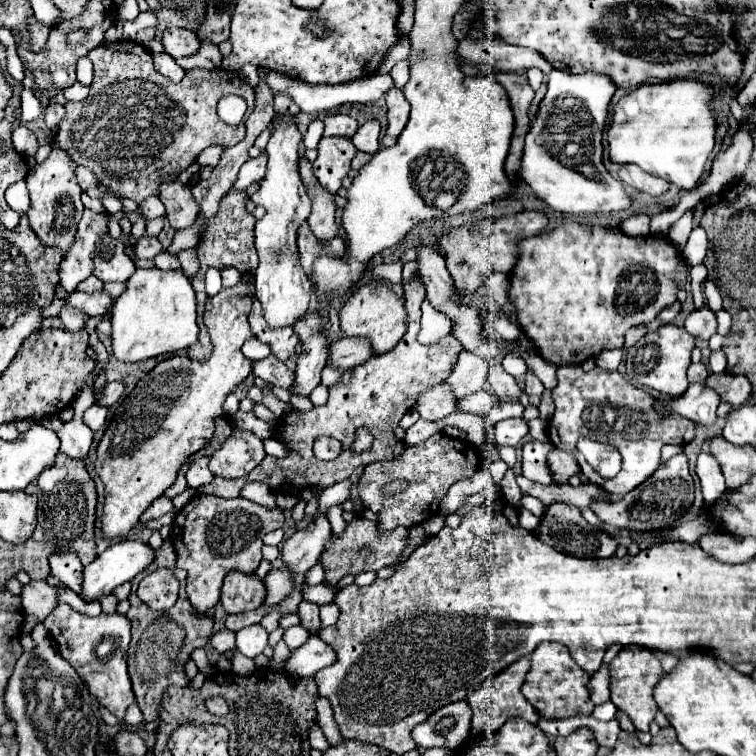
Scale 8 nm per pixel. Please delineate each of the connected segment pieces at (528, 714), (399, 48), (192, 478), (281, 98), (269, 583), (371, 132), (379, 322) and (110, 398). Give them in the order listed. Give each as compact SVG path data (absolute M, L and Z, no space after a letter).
M520 658L520 660L512 662L510 666L506 666L500 674L492 674L486 682L482 682L480 688L470 690L470 694L466 696L466 702L472 708L472 730L496 732L508 718L524 718L524 720L528 720L532 724L536 724L540 720L534 706L520 692L528 668L530 668L530 660Z
M402 36L398 40L398 44L388 52L386 60L384 60L384 66L380 66L380 74L388 74L388 70L398 62L398 60L406 60L410 54L410 42L408 42L408 36Z
M202 456L202 458L194 460L194 462L190 464L188 474L186 474L188 488L192 488L194 492L198 492L198 488L202 488L202 486L210 484L210 482L212 482L212 478L214 478L214 476L208 472L208 458L206 458L206 456Z
M274 94L274 110L278 114L300 114L300 108L296 106L296 102L288 96L288 94Z
M286 568L276 570L276 572L270 572L264 582L266 582L266 590L268 590L266 600L264 600L264 606L278 604L292 590L292 576L290 576L290 572Z
M368 120L364 126L360 126L356 130L356 134L352 136L352 142L354 142L356 150L376 154L380 150L378 138L380 138L380 122L378 120Z
M373 280L362 285L346 300L346 304L340 310L340 324L344 334L348 336L366 336L372 342L374 354L384 354L392 350L402 334L406 332L406 310L404 310L404 300L388 288L386 280Z
M108 382L102 388L102 392L98 392L98 394L94 392L94 404L98 404L98 406L112 406L122 396L122 390L124 390L122 382Z

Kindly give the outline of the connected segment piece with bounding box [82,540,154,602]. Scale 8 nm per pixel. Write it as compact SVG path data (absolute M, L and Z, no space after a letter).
M120 540L116 544L112 544L106 552L102 552L90 566L84 568L84 588L82 588L82 598L86 602L90 600L98 600L100 596L110 594L116 586L134 580L136 574L140 574L142 570L146 570L150 564L154 562L154 550L140 542L140 540Z

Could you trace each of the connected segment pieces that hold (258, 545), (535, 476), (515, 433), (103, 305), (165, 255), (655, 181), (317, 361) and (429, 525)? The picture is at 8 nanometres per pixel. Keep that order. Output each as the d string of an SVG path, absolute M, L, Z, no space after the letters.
M198 494L184 506L172 524L172 544L178 560L176 568L188 572L186 592L200 612L214 608L220 600L222 580L230 570L254 574L262 560L262 538L270 530L282 528L284 514L280 508L264 508L256 502L234 498L224 500L212 494Z
M532 440L522 448L522 474L538 484L552 484L554 476L548 470L548 452L552 450L551 442Z
M508 418L496 424L496 440L500 446L518 446L528 436L528 422L524 418Z
M104 290L92 294L74 292L66 298L66 302L78 310L84 310L88 316L106 316L106 312L110 312L114 306L114 298Z
M162 251L160 254L158 254L153 259L153 263L156 268L163 270L175 270L181 268L178 259L170 255L167 251Z
M624 164L624 166L620 166L618 176L628 186L632 186L632 188L636 188L640 192L648 192L652 196L660 196L660 194L664 194L668 190L668 182L666 180L656 178L656 176L644 172L636 164Z
M316 310L312 316L304 316L296 322L294 330L302 342L302 352L296 360L296 380L292 384L292 392L296 396L310 396L310 392L320 382L322 366L328 362L326 352L326 334L322 332L322 316Z
M436 514L436 516L432 516L432 518L428 518L424 524L422 524L422 528L426 530L426 534L428 536L432 536L432 534L436 534L440 528L444 526L444 518L440 516L440 514Z

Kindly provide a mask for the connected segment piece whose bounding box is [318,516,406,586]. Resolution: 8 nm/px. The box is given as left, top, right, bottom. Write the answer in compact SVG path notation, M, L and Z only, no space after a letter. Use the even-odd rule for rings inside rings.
M354 518L346 524L344 532L340 536L330 536L322 556L318 562L324 568L324 582L330 586L336 586L338 580L346 574L360 574L366 570L380 570L384 566L394 564L394 560L400 556L400 552L406 546L406 528L394 528L390 532L378 532L378 524L368 518ZM366 548L366 552L362 552Z

